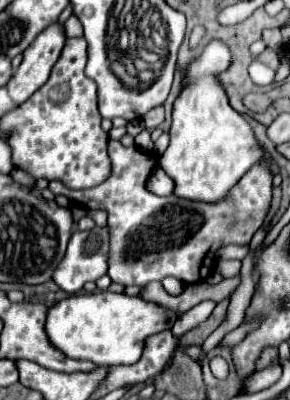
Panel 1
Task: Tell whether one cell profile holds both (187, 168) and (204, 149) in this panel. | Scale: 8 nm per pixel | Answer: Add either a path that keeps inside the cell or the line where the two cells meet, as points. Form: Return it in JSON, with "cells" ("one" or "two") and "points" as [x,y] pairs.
{"cells":"one","points":[[193,158]]}

